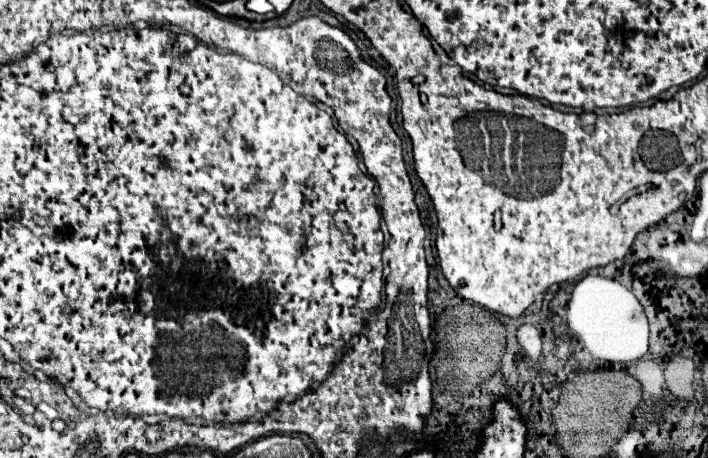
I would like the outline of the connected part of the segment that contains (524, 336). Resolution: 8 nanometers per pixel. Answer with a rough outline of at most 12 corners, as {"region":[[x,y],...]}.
{"region":[[523,325],[517,340],[528,359],[538,361],[542,353],[540,332]]}

